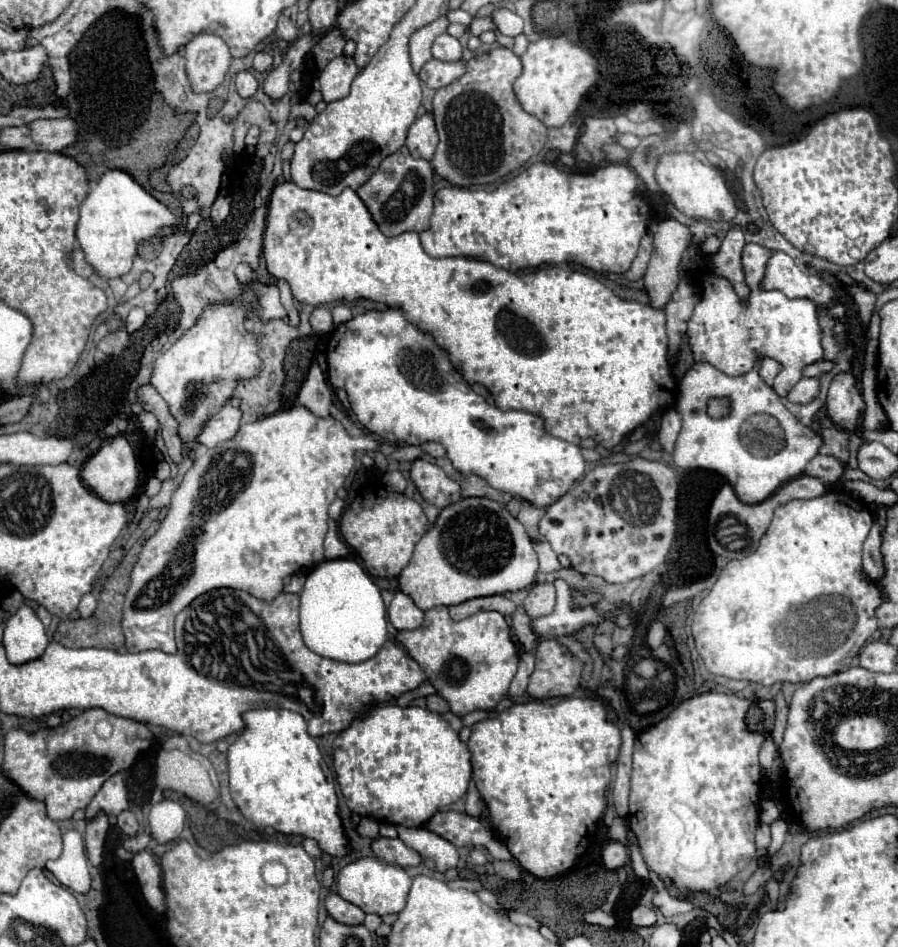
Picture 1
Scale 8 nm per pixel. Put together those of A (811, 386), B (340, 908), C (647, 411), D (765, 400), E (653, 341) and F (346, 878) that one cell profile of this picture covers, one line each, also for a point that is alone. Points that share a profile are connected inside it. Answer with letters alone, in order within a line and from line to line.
A
B
C E
D
F

